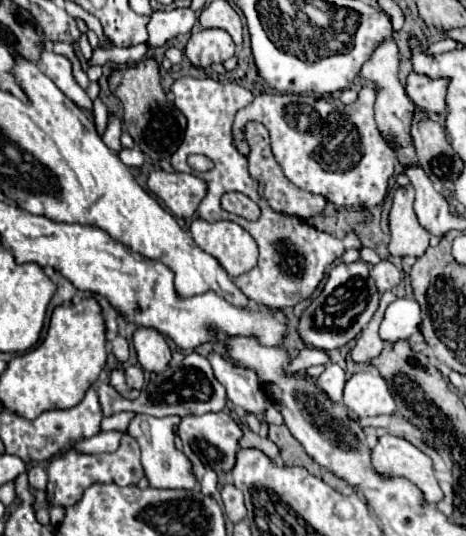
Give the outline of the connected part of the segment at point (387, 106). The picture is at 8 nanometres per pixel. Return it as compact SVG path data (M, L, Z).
M387 39L387 43L381 43L375 49L375 55L361 67L361 77L379 85L377 103L375 103L375 121L377 121L379 133L393 147L399 163L403 167L411 167L411 165L419 165L417 153L413 147L413 139L409 133L413 125L413 117L415 117L415 105L411 103L405 89L401 87L397 73L399 73L399 49L395 45L395 39Z

